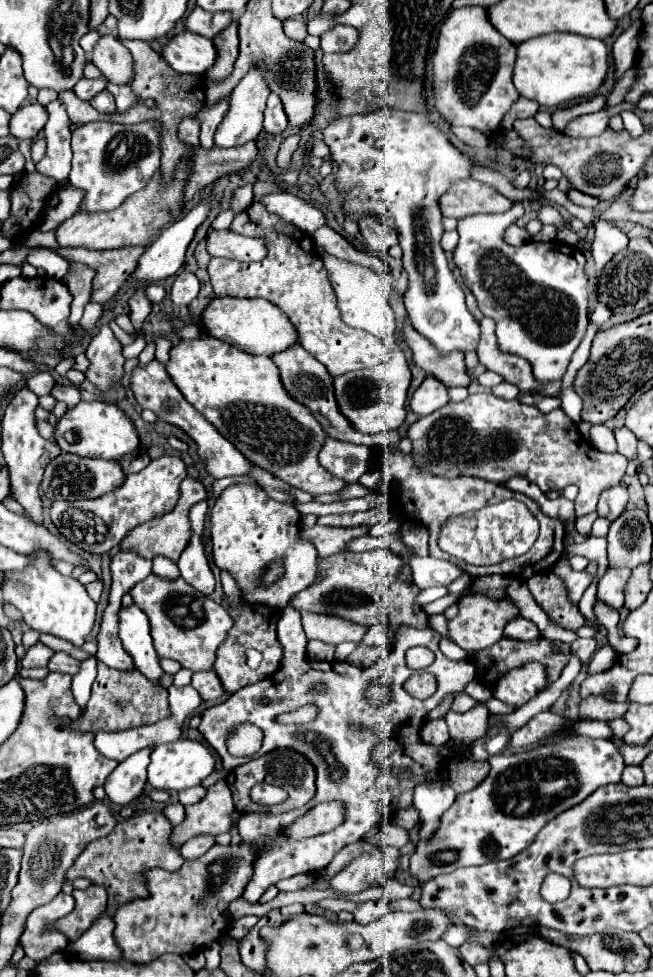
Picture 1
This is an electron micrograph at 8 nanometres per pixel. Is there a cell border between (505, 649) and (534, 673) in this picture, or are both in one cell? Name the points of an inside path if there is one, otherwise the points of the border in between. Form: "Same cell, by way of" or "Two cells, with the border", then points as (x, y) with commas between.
Two cells, with the border (499, 680), (504, 674), (509, 673), (510, 670), (528, 665), (528, 662), (536, 661), (545, 666), (545, 673), (547, 673), (548, 680), (551, 683)

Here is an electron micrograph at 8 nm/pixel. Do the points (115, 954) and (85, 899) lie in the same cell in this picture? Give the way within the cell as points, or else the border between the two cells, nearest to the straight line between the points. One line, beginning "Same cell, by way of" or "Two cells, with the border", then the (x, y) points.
Two cells, with the border (71, 941), (76, 941), (80, 938), (107, 911)

